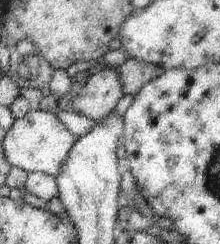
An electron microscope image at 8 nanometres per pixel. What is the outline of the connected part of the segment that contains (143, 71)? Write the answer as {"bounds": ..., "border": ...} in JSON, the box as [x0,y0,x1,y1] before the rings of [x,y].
{"bounds":[117,58,162,96],"border":[[[128,58],[127,61],[117,69],[124,92],[127,95],[136,96],[144,85],[160,76],[162,71],[158,65],[143,63],[136,59]]]}

